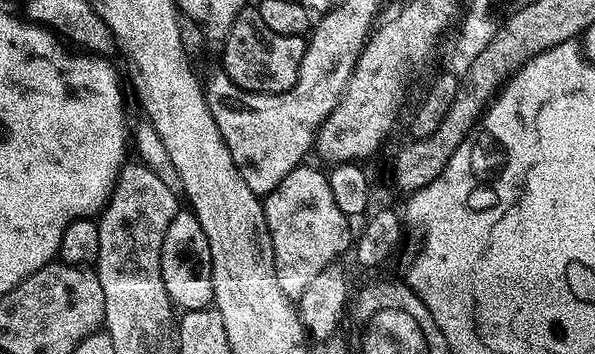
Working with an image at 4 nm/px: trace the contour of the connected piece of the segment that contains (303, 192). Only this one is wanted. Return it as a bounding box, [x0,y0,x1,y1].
[262,167,354,302]

